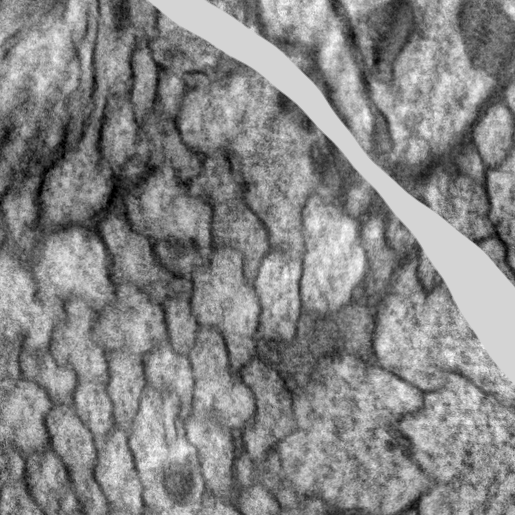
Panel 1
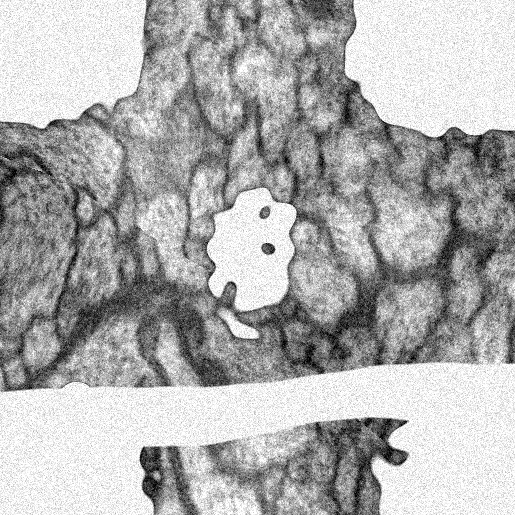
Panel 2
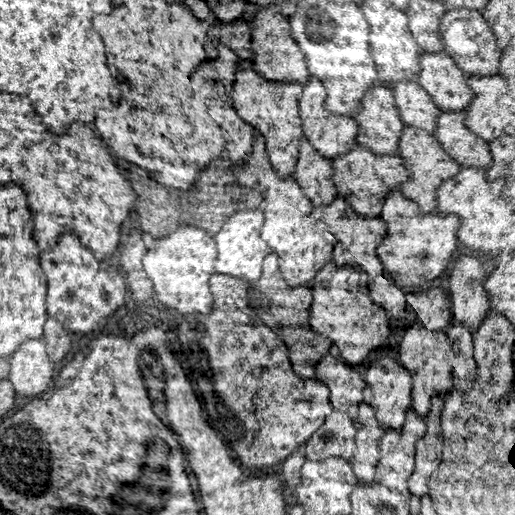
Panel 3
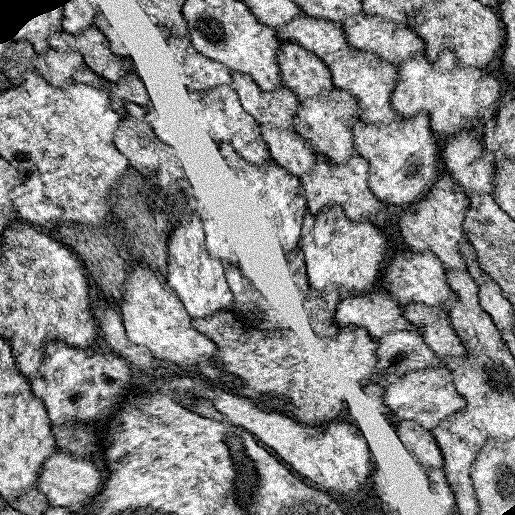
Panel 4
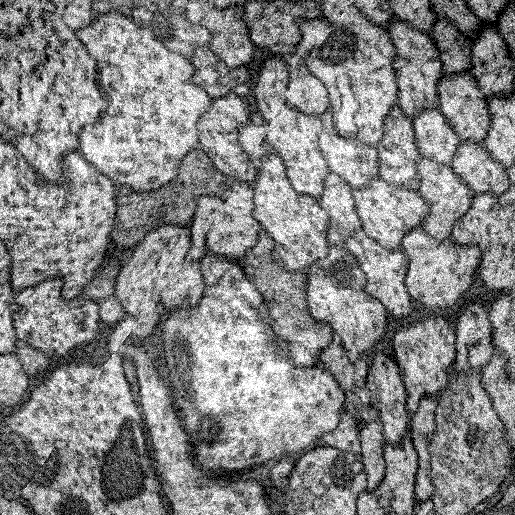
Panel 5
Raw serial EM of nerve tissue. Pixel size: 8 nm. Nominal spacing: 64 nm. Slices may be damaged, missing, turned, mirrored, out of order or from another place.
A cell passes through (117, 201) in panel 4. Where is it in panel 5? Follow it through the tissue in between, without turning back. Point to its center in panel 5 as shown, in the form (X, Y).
(138, 217)

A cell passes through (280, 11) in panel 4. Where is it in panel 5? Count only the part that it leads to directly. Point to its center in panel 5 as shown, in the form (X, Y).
(418, 58)

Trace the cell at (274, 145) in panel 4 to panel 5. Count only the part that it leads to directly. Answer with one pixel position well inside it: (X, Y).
(338, 204)

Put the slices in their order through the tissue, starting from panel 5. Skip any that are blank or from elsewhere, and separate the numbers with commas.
5, 1, 2, 3, 4

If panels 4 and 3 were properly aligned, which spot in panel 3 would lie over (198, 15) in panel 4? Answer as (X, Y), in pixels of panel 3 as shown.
(315, 0)

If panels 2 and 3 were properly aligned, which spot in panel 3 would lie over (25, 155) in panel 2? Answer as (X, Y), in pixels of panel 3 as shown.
(12, 186)

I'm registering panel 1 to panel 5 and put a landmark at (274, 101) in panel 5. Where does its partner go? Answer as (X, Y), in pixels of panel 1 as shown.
(217, 443)

